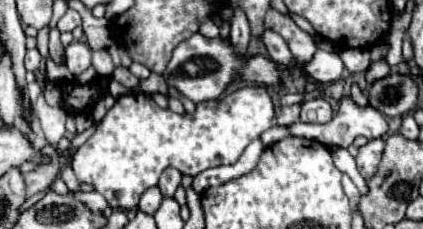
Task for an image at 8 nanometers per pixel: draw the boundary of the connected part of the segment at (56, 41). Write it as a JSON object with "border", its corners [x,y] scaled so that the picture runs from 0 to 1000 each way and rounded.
{"border":[[[123,122],[118,140],[118,245],[128,271],[142,279],[142,245],[147,245],[147,192],[142,192],[142,131]]]}

